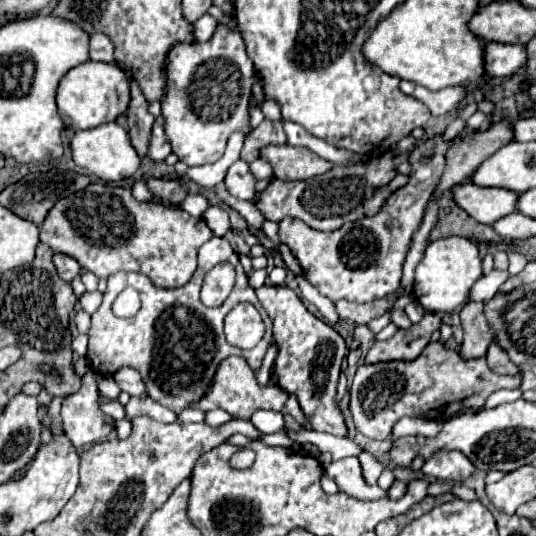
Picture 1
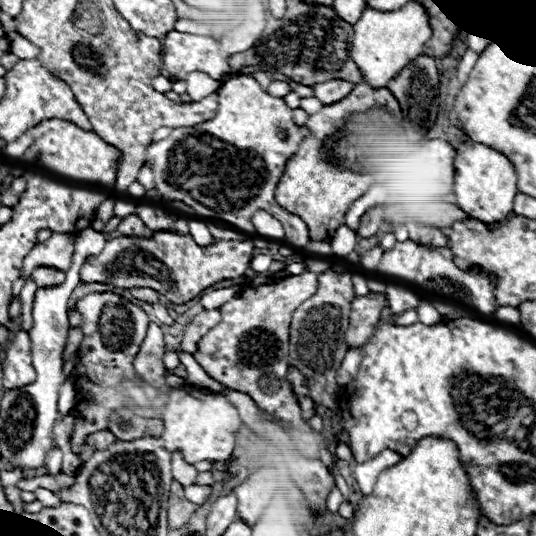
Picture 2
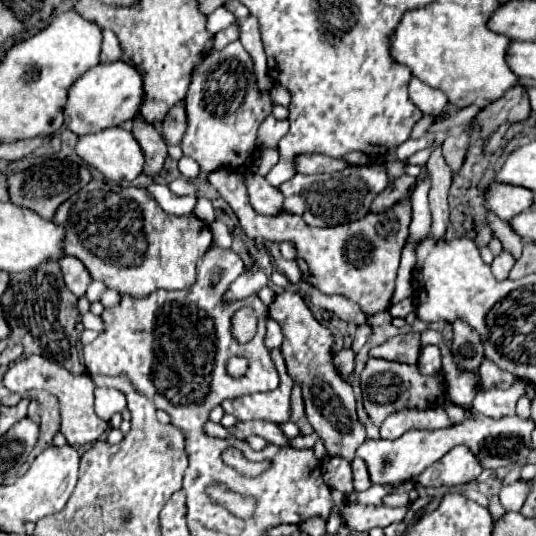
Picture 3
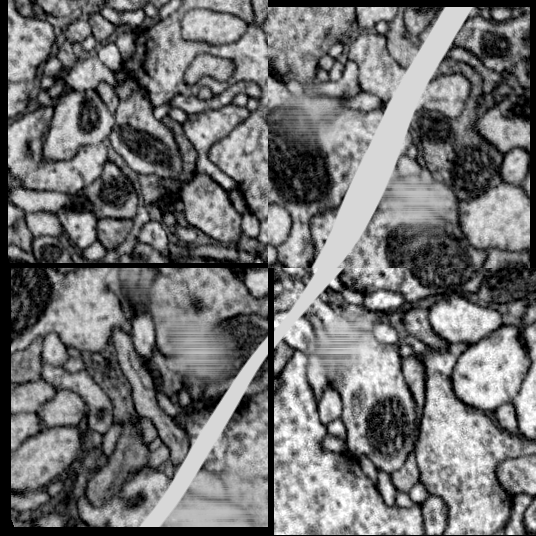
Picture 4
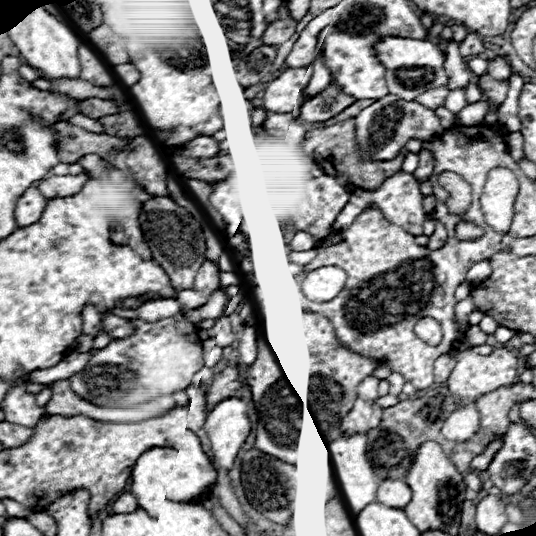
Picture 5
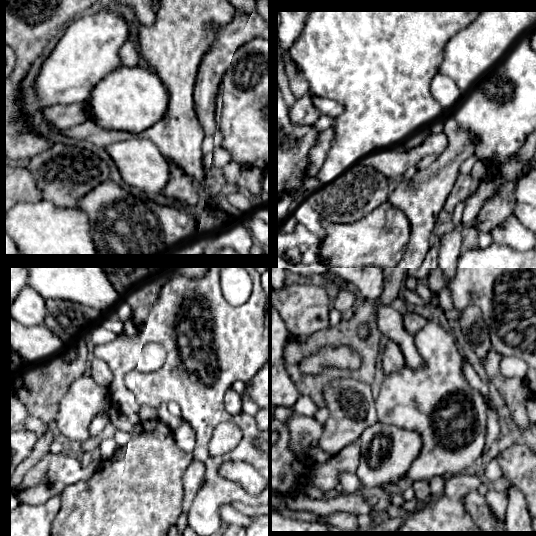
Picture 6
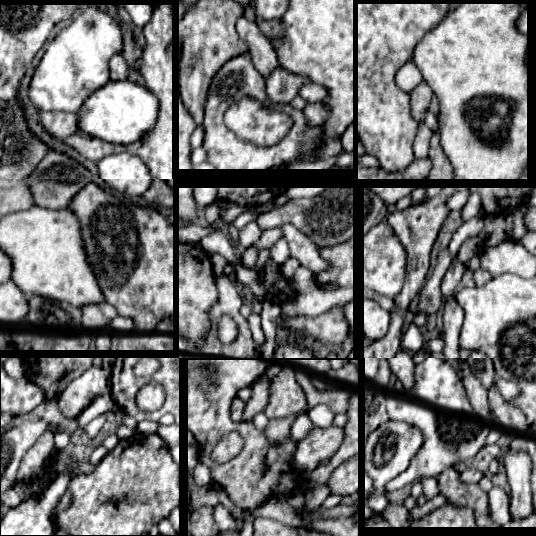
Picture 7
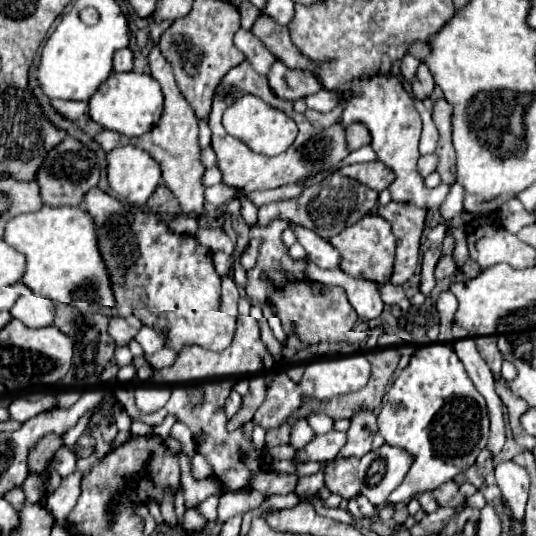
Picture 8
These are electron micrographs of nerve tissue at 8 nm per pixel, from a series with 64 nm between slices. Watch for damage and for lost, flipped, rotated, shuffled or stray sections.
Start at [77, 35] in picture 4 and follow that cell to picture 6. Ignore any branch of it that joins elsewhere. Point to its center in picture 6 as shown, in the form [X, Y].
[342, 521]

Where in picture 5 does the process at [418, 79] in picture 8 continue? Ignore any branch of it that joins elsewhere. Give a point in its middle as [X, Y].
[50, 187]

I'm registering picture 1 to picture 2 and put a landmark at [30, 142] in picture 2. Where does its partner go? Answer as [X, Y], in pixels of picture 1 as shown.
[214, 535]

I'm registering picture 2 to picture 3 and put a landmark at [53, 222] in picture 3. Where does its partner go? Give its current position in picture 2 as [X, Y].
[383, 93]

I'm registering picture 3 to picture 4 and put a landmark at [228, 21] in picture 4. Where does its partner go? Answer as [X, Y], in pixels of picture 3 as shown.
[214, 498]

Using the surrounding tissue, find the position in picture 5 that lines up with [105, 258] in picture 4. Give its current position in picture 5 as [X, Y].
[254, 122]

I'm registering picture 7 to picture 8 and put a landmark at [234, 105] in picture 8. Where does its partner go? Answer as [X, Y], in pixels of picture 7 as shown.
[235, 99]

